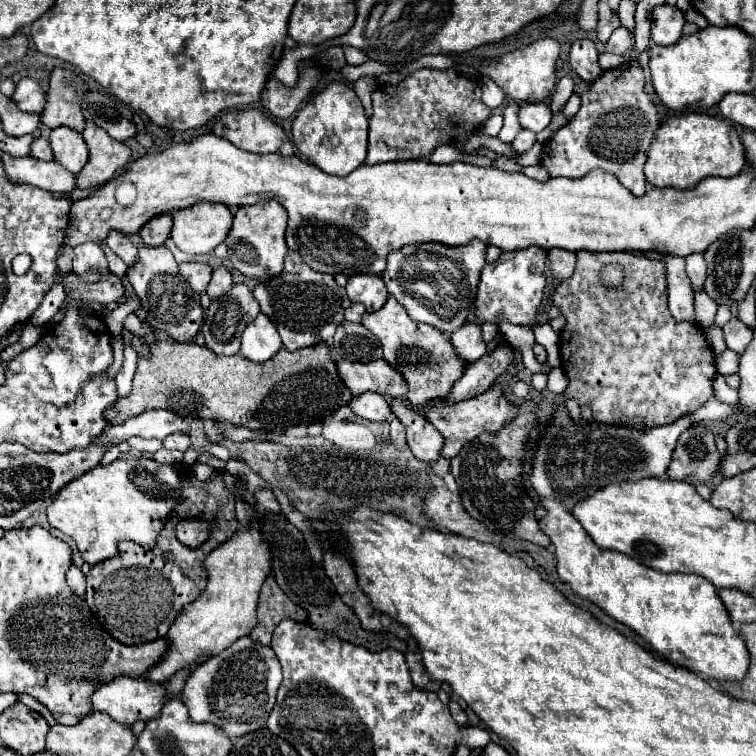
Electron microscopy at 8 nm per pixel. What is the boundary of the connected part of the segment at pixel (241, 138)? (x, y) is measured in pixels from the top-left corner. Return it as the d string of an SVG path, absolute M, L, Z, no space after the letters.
M261 109L227 111L213 123L211 133L251 153L279 153L283 157L295 155L285 129Z

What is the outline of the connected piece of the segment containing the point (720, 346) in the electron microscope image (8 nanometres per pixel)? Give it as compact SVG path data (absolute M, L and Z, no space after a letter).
M721 329L711 331L711 349L713 349L713 353L715 353L715 359L727 349L725 339L723 339L723 331L721 331Z

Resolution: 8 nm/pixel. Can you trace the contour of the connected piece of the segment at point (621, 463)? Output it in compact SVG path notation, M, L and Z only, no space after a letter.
M711 397L703 407L693 411L691 417L681 417L671 425L661 425L661 427L655 427L649 431L637 431L637 429L627 429L621 425L603 425L597 421L575 423L567 415L567 411L559 405L557 413L551 421L551 427L547 431L543 431L539 437L539 447L535 453L535 463L533 463L533 473L531 473L533 489L539 493L541 503L547 509L547 515L541 519L541 529L549 535L549 539L555 547L559 579L565 581L577 597L595 603L609 617L613 617L615 621L633 629L663 659L667 659L675 665L681 665L707 681L735 681L735 683L739 683L739 681L743 681L743 677L747 675L747 669L749 669L749 651L747 651L743 639L739 637L739 633L733 629L729 613L727 613L725 605L719 601L719 595L717 595L715 587L711 585L711 581L703 581L703 577L683 575L683 573L677 573L677 575L661 573L661 571L655 571L655 569L641 565L639 561L635 561L623 553L599 549L593 543L593 539L585 533L581 523L571 515L571 509L577 501L585 499L593 491L597 491L603 485L613 483L617 479L637 481L643 477L661 477L671 463L679 435L689 425L701 423L701 421L725 421L735 415L739 417L741 413L743 411L739 405L725 405L725 403L717 401L715 397Z

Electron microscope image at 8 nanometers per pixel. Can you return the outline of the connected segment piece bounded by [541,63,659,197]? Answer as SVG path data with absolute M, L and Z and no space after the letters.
M625 63L617 69L603 71L601 77L591 83L589 91L581 95L577 115L545 143L541 165L551 177L567 179L581 179L593 169L605 169L613 173L633 195L641 197L647 191L643 165L657 127L659 115L645 93L643 67L637 63Z

